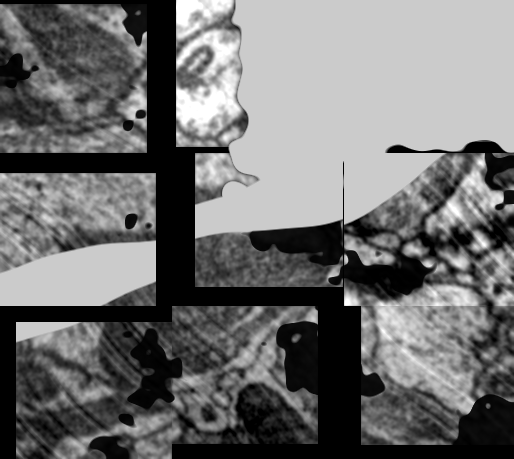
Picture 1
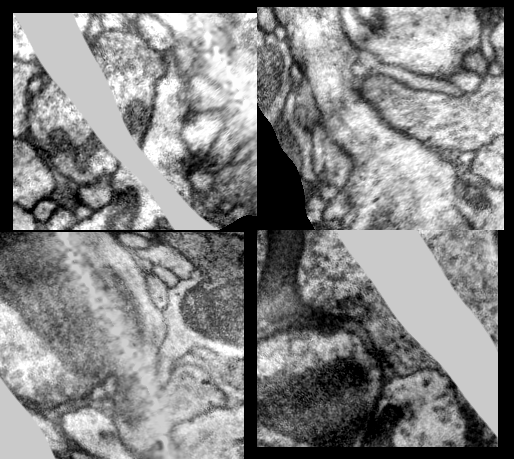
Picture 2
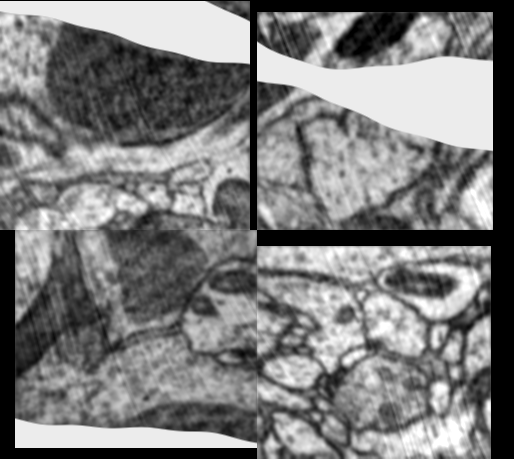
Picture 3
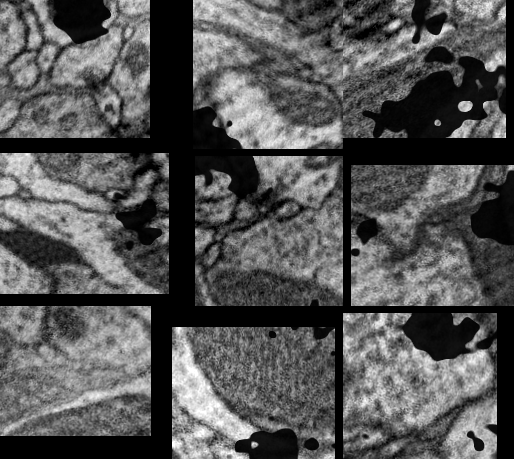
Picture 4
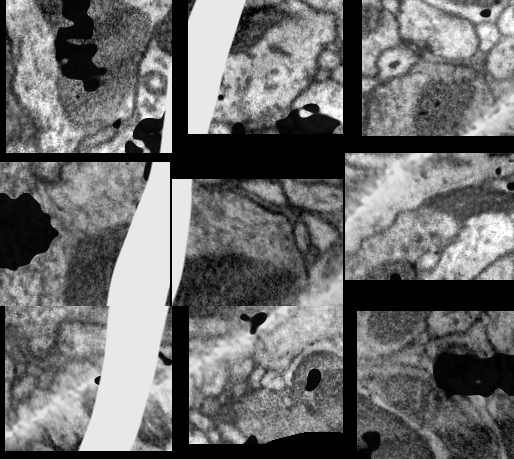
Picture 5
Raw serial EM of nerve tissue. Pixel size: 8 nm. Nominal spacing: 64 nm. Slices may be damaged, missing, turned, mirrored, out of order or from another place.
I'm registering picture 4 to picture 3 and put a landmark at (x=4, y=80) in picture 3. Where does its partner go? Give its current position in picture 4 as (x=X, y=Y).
(x=402, y=411)

